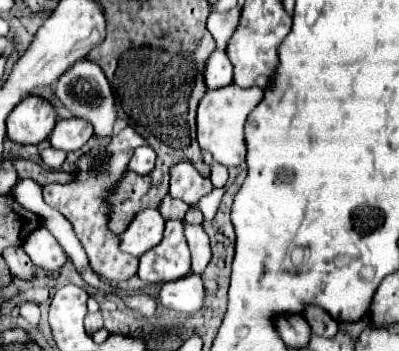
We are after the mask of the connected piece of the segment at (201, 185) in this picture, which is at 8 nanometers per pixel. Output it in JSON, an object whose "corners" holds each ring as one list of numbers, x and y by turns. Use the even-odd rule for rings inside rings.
{"corners":[[186,161,170,167,168,195,184,201,190,207,190,213,186,213,186,217,184,217,188,223,202,223,204,221,204,215,200,213,198,203,200,203,200,197,208,195,212,189,214,189,212,181,208,177,204,177,202,173,198,173]]}

